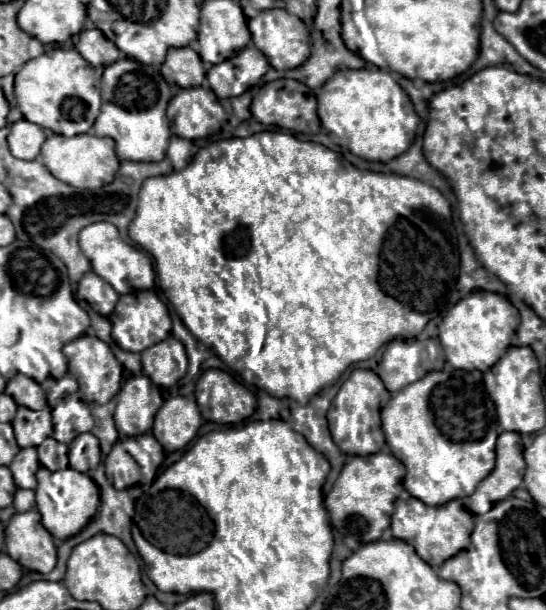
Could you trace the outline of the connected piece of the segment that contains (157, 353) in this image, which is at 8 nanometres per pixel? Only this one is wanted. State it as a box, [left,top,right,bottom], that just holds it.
[142,338,188,388]

